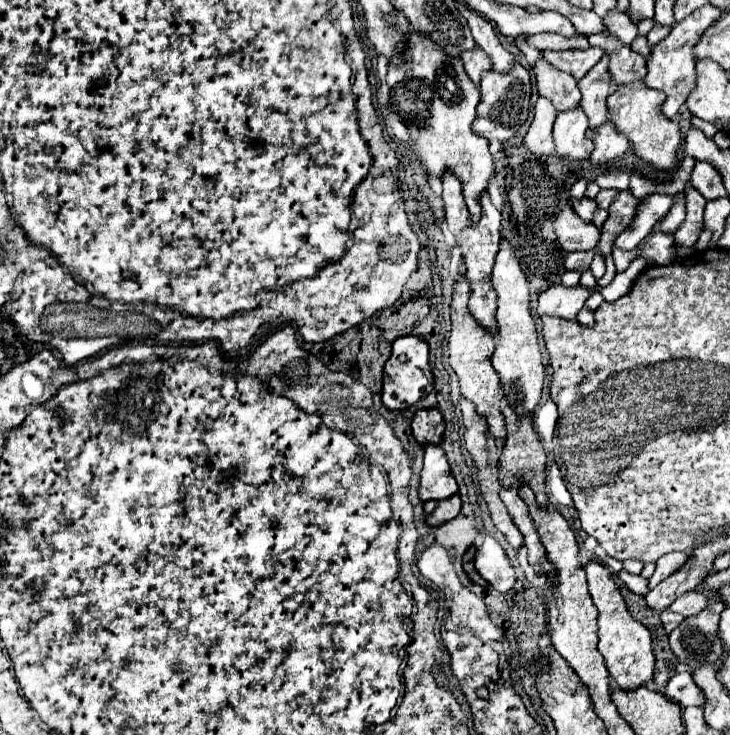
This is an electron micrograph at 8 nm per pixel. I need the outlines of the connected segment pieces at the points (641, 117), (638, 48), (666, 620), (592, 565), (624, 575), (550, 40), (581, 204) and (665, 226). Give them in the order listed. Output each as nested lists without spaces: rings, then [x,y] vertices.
[[[637,82],[615,88],[607,98],[607,106],[611,122],[615,124],[617,132],[631,142],[635,156],[657,170],[673,172],[679,164],[677,150],[681,148],[681,132],[673,120],[665,120],[665,116],[661,116],[661,100],[665,100],[661,92],[653,92],[651,88],[645,88],[643,82]]]
[[[637,36],[637,38],[633,40],[633,44],[631,44],[631,50],[635,50],[637,54],[641,54],[645,60],[649,60],[649,58],[651,58],[651,48],[647,46],[647,38]]]
[[[663,610],[663,612],[661,612],[661,622],[663,622],[663,628],[665,628],[667,634],[671,634],[671,632],[677,628],[677,624],[681,624],[681,620],[683,620],[683,616],[673,614],[673,612],[669,612],[669,610]]]
[[[591,560],[583,568],[587,572],[589,594],[593,598],[593,604],[599,610],[599,618],[597,618],[599,652],[603,654],[607,670],[609,670],[611,678],[617,682],[617,686],[621,690],[637,690],[653,678],[655,656],[653,656],[653,646],[651,646],[651,634],[641,622],[637,622],[629,614],[629,610],[619,594],[619,588],[611,578],[611,572],[603,564],[599,564],[597,560]]]
[[[621,570],[621,572],[619,572],[619,578],[625,582],[625,586],[627,586],[631,592],[635,592],[635,594],[639,594],[639,596],[645,596],[645,594],[649,592],[647,580],[645,580],[641,574],[629,574],[627,570]]]
[[[537,34],[537,36],[531,36],[527,44],[541,52],[545,52],[545,50],[555,50],[555,52],[587,50],[589,48],[587,38],[565,38],[565,36],[557,36],[557,34]]]
[[[583,198],[583,200],[579,200],[579,202],[575,204],[575,212],[577,212],[579,218],[585,220],[585,222],[591,222],[595,210],[597,210],[597,204],[595,204],[593,200],[587,200],[587,198]]]
[[[679,200],[671,210],[669,210],[669,214],[663,218],[663,222],[661,222],[661,232],[665,232],[665,234],[675,234],[677,230],[679,230],[679,226],[683,224],[683,220],[685,220],[685,202],[683,200]]]

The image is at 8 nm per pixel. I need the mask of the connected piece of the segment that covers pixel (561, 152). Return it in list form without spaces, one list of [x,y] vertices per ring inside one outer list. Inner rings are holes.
[[[575,108],[573,112],[561,112],[557,114],[555,126],[553,126],[553,142],[555,142],[555,154],[561,160],[587,160],[593,152],[593,142],[585,138],[587,132],[587,116],[581,112],[581,108]]]

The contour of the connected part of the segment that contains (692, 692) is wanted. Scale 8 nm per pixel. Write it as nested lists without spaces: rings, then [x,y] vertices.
[[[681,672],[681,674],[675,674],[667,686],[665,686],[665,696],[679,704],[681,708],[687,708],[687,706],[703,706],[705,704],[705,696],[701,692],[701,688],[697,688],[697,684],[693,682],[691,674],[689,672]]]

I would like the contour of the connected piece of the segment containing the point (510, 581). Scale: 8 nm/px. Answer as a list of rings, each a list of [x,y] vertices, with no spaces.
[[[487,534],[483,544],[477,546],[475,568],[499,592],[509,592],[515,586],[515,568],[491,534]]]

